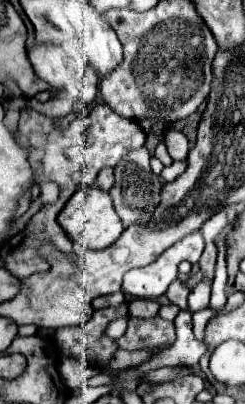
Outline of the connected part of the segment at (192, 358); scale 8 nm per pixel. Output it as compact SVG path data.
M180 311L178 317L174 319L174 325L176 325L176 335L178 337L176 337L174 345L168 351L160 353L158 357L152 357L139 366L126 370L118 377L118 380L139 380L144 372L166 366L192 367L192 365L196 365L200 361L200 357L206 353L208 347L206 347L204 341L194 339L194 333L192 333L192 313Z

